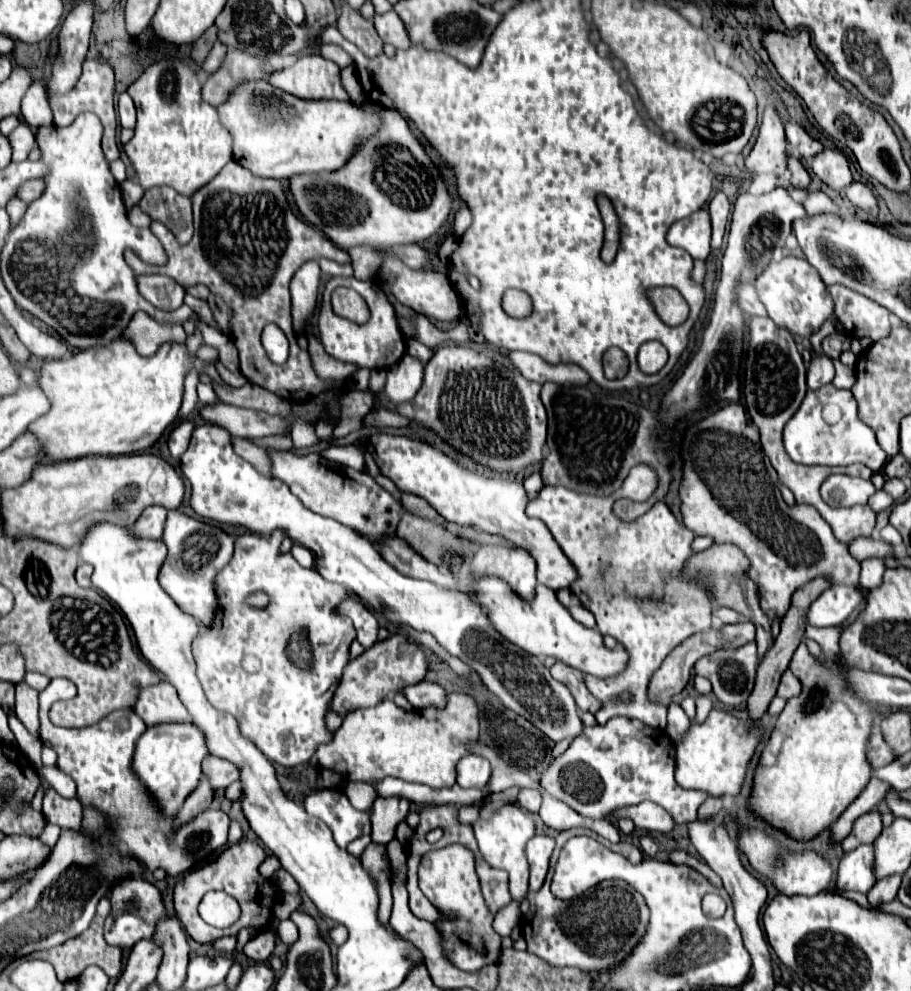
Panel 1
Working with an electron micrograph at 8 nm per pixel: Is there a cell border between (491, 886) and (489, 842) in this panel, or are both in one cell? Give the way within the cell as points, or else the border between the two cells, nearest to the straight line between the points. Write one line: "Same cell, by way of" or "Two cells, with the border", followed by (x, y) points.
Two cells, with the border (476, 838), (478, 848), (486, 862), (489, 862), (490, 866), (494, 868), (505, 870), (507, 875), (509, 875), (509, 891), (513, 900)

